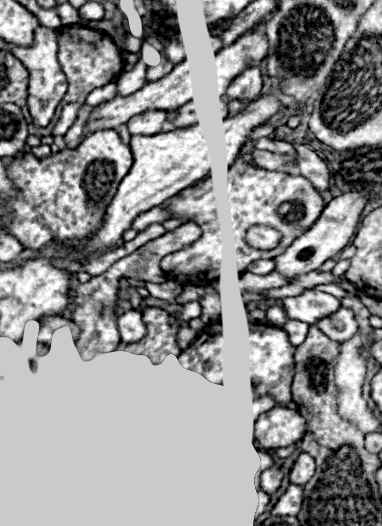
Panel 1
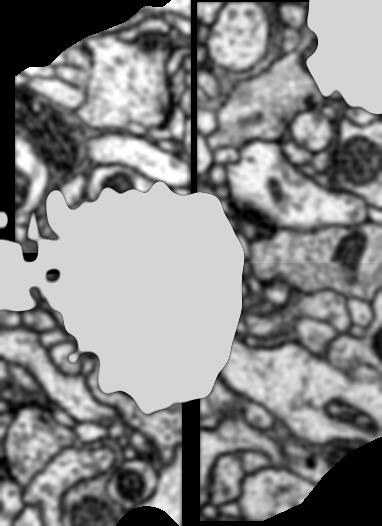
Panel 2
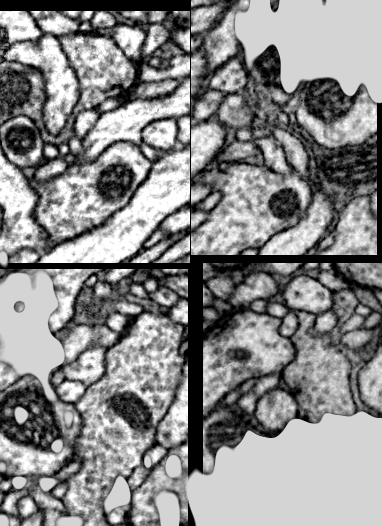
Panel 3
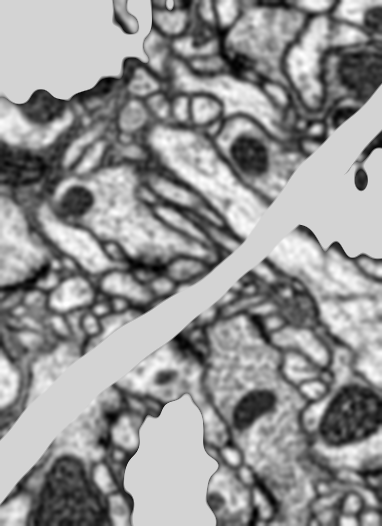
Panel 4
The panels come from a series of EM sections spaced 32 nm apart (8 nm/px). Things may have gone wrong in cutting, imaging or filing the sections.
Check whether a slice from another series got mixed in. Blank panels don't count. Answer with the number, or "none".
none

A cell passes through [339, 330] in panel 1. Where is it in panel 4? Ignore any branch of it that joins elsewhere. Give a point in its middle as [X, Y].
[56, 322]

